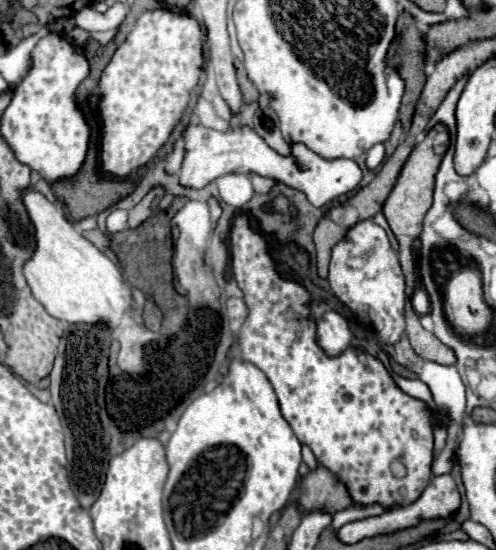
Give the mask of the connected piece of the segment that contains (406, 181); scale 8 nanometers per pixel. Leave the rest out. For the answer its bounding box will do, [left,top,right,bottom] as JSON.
[383,124,449,278]

